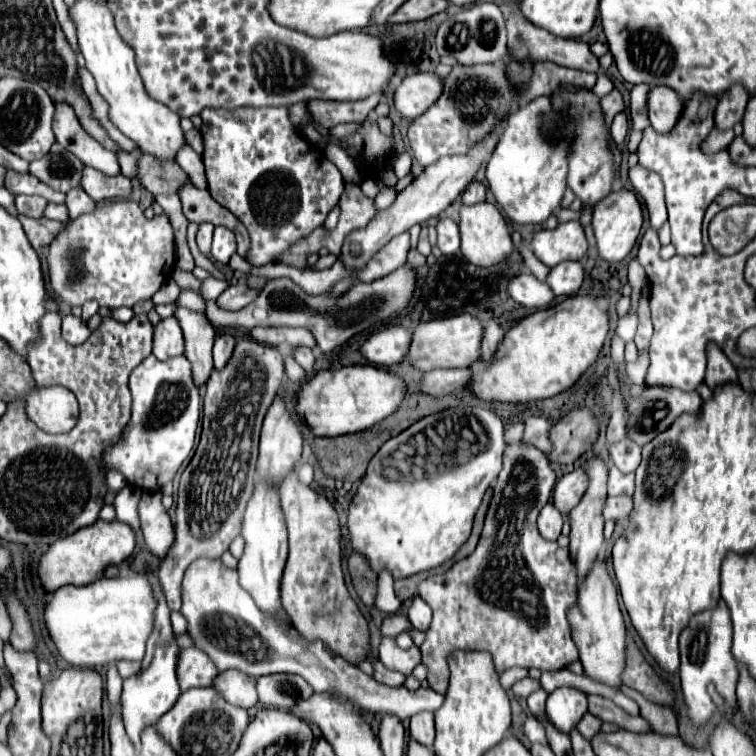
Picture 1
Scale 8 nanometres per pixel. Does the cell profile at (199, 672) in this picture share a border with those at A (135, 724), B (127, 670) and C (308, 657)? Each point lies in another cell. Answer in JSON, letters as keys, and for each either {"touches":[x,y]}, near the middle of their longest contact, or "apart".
{"A":{"touches":[177,671]},"B":"apart","C":{"touches":[208,656]}}

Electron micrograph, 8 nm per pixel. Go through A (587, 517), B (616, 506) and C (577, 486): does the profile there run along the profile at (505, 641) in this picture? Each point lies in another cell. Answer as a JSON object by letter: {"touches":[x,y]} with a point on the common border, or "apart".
{"A":{"touches":[572,565]},"B":"apart","C":{"touches":[554,486]}}

